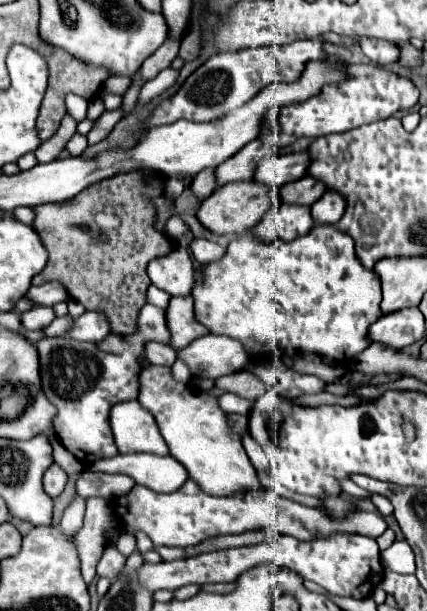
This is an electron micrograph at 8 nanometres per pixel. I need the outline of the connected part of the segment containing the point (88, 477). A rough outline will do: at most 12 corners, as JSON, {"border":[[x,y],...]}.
{"border":[[83,471],[77,493],[87,497],[125,495],[129,475]]}

